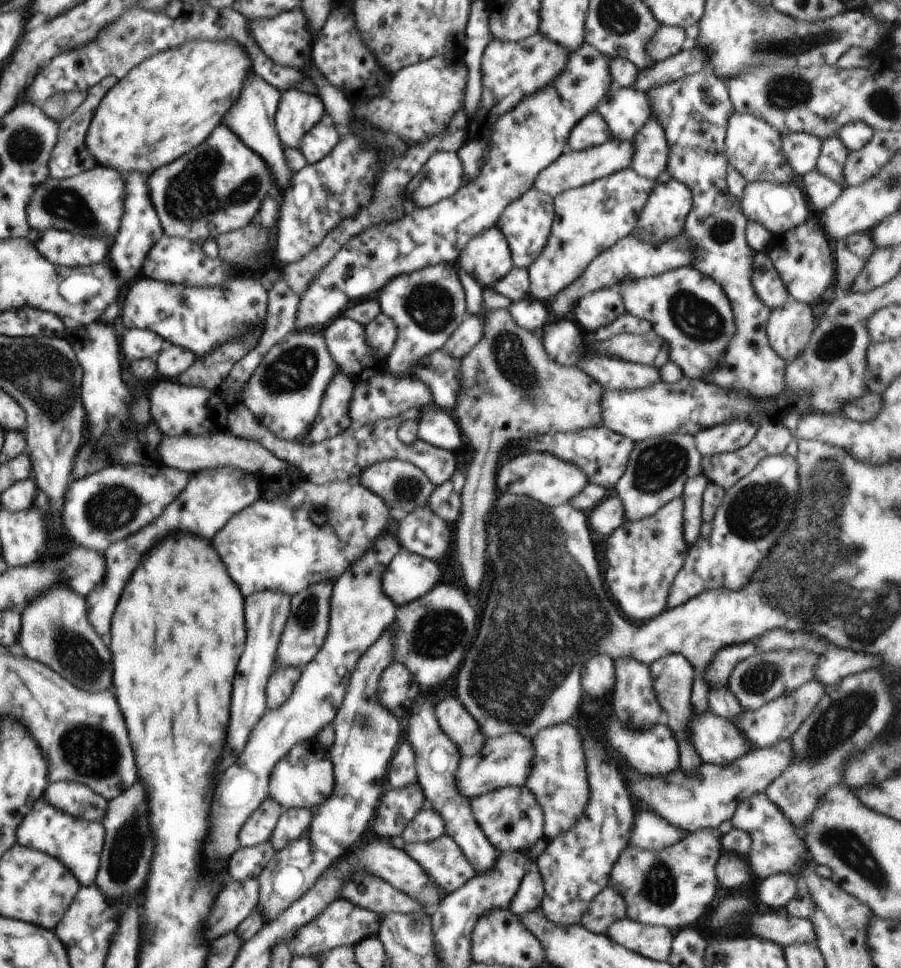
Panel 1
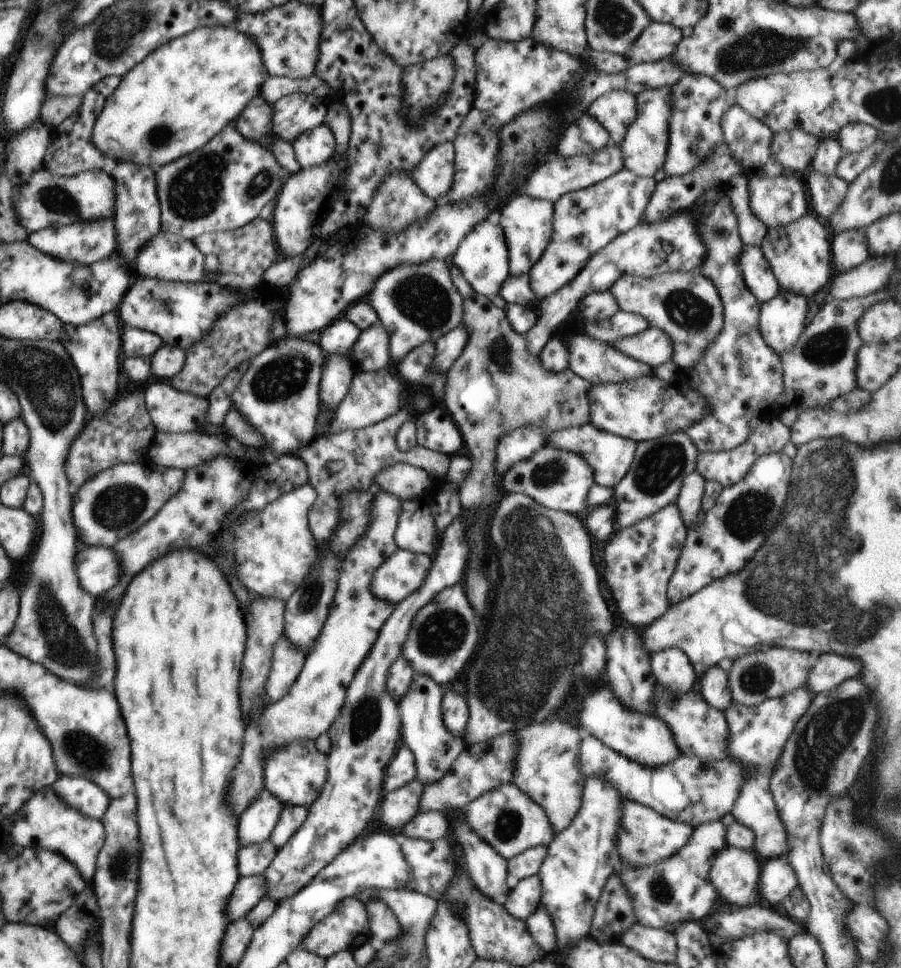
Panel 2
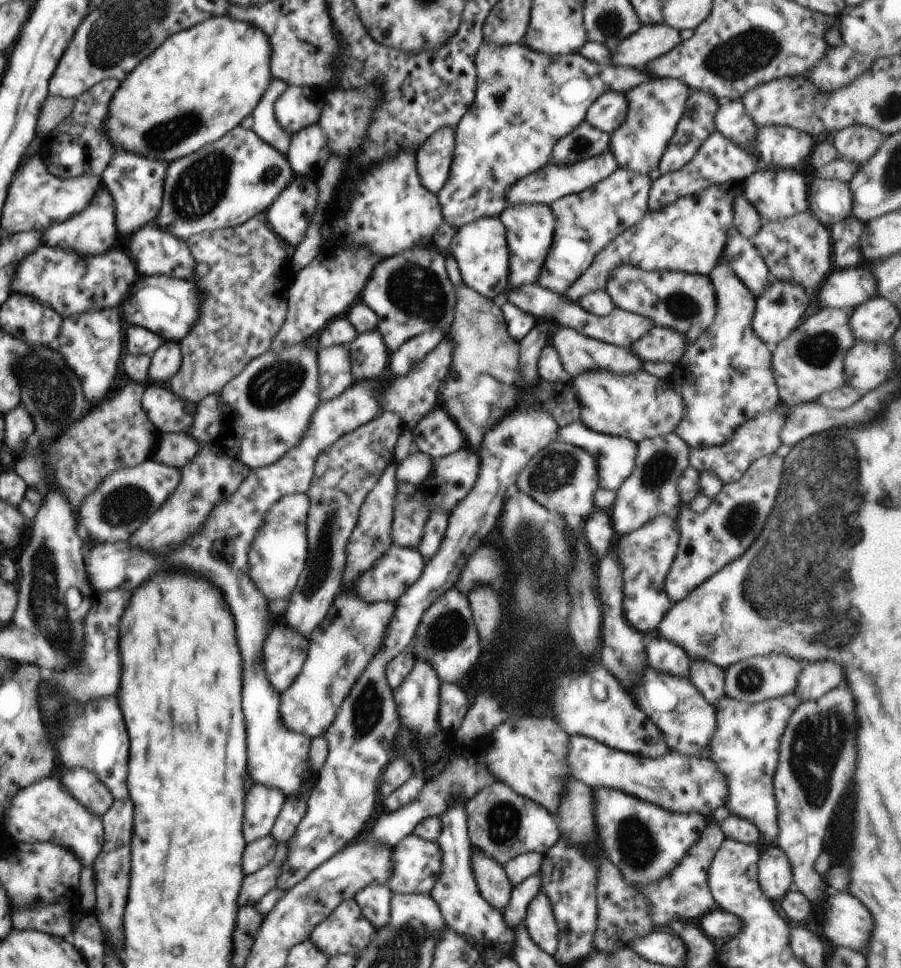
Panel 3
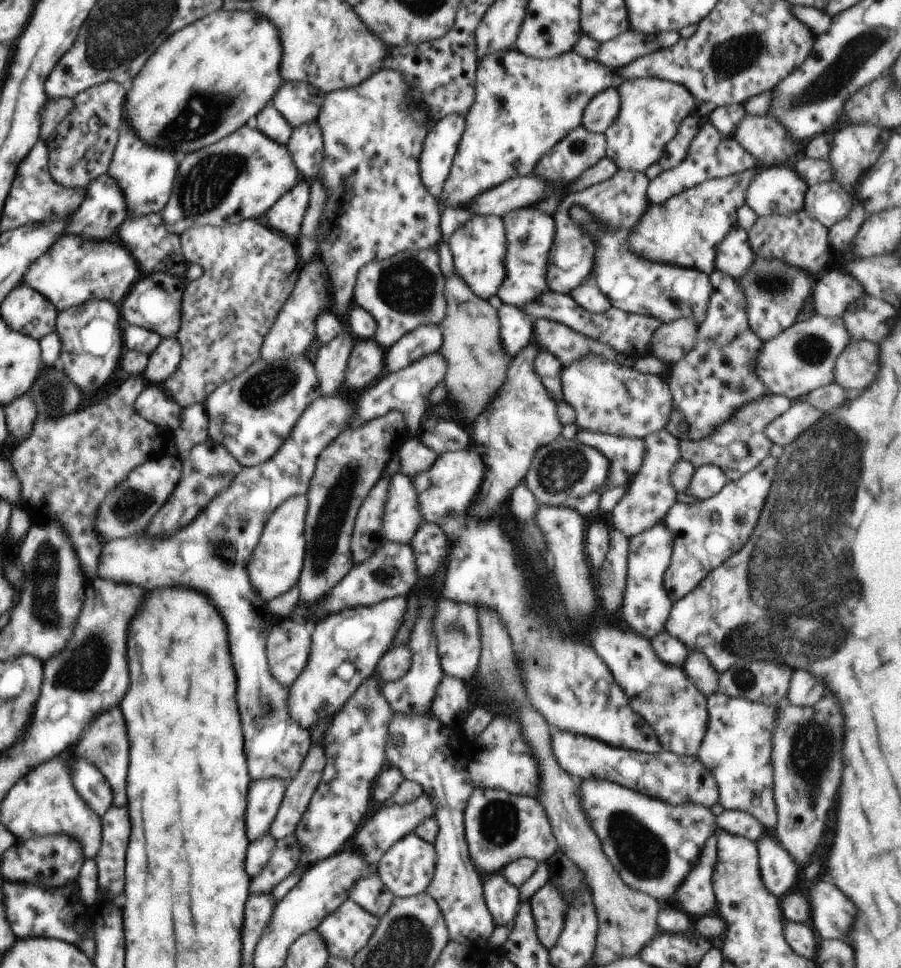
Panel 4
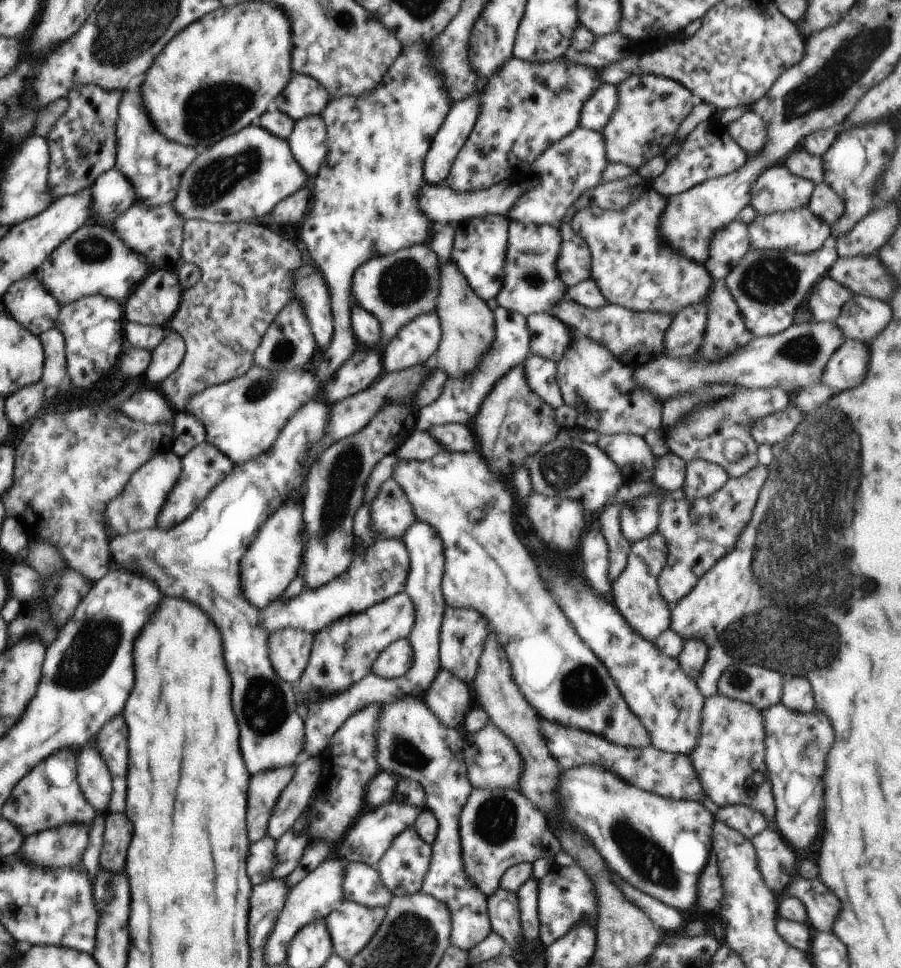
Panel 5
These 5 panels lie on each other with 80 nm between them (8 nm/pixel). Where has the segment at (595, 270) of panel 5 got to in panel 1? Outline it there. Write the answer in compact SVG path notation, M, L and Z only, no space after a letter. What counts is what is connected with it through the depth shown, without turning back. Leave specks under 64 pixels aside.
M690 265L662 275L640 279L626 278L616 286L616 289L622 296L625 312L646 320L652 326L654 332L667 343L670 361L682 368L681 373L684 372L684 376L692 380L704 378L724 362L726 348L732 336L736 334L736 326L734 326L732 308L724 290L712 278L700 274Z

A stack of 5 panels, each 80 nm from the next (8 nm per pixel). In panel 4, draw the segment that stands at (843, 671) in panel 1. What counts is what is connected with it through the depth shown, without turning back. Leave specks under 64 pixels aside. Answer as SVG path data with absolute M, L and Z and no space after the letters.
M794 670L790 679L790 688L786 702L801 707L811 707L824 696L826 688L822 680L814 680L814 676L806 670Z

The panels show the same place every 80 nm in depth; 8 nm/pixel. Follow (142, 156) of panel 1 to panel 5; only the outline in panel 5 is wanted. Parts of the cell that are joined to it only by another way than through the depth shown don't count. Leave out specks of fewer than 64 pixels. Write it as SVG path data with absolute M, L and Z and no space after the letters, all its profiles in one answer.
M252 2L234 8L220 8L208 14L176 34L176 38L168 42L168 46L150 66L146 80L140 86L148 118L170 142L198 148L198 152L225 136L240 132L248 124L254 124L254 118L259 119L273 107L273 100L290 82L290 42L290 22L274 6Z

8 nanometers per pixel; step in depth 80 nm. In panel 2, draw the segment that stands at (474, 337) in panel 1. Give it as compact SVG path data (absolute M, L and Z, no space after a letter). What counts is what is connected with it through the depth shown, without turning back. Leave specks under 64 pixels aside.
M460 323L454 330L442 335L435 342L435 357L433 365L435 371L446 374L447 370L464 352L469 341L469 330L464 323Z

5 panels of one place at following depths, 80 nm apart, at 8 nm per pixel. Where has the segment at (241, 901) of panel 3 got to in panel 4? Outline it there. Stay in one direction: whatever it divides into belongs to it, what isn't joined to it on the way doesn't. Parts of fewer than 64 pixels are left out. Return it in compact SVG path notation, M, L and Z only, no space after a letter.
M295 834L292 837L278 839L267 865L256 878L252 878L250 894L270 893L277 884L296 870L299 854L299 844Z

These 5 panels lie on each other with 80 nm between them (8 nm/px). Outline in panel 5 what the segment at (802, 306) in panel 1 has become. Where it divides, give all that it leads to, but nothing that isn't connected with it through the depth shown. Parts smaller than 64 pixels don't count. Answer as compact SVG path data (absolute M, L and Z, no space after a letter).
M830 239L822 248L803 255L792 251L750 248L724 282L737 302L744 324L753 336L772 336L793 323L796 308L812 293L819 280L828 274L837 257L835 246Z

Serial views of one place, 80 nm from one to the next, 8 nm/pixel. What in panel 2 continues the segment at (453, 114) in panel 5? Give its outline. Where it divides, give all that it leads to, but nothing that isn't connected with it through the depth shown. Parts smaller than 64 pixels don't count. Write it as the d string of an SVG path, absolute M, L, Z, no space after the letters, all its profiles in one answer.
M450 142L430 150L412 174L420 190L433 201L445 200L453 185L455 150Z

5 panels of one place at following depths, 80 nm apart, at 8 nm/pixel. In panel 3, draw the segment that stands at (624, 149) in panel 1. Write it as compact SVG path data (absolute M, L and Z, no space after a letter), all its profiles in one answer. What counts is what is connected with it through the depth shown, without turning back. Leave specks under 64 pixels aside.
M610 150L592 158L588 157L582 162L576 162L576 164L568 164L568 166L562 166L562 164L556 166L550 162L548 166L544 166L544 170L538 170L534 174L522 178L516 186L513 184L508 193L507 203L512 206L517 204L546 204L550 207L550 204L562 197L580 194L583 190L598 185L618 168L618 163Z

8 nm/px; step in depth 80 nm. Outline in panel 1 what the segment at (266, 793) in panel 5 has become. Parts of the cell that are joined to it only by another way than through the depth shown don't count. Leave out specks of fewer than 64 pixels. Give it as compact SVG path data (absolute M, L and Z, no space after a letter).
M268 798L259 808L256 808L244 828L240 830L240 844L242 846L256 846L269 842L274 828L283 814L284 808L280 807L272 798Z

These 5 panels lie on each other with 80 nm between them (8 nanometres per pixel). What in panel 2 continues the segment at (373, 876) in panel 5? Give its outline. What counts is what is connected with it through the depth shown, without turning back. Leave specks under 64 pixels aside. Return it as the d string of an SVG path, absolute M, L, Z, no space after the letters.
M372 894L372 898L366 898L364 904L368 913L372 936L385 943L401 936L403 928L400 921L397 921L396 915L384 901L380 901L375 894Z

